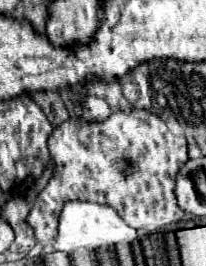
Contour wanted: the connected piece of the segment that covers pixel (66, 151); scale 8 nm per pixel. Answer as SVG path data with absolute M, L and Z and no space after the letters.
M132 109L132 111L114 111L104 121L94 123L74 123L72 119L58 125L50 139L48 139L54 173L48 185L42 189L34 199L34 207L28 215L28 223L34 231L38 241L54 241L58 231L58 217L66 201L94 201L94 203L108 203L116 209L116 213L134 229L144 229L146 233L156 233L170 223L176 223L184 217L184 211L178 207L174 185L180 167L188 161L186 137L174 135L166 123L156 117L152 111L146 109Z

